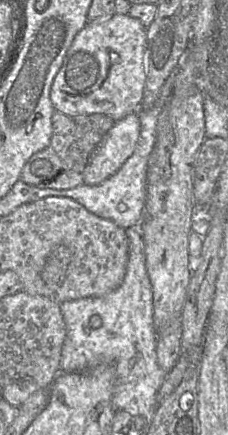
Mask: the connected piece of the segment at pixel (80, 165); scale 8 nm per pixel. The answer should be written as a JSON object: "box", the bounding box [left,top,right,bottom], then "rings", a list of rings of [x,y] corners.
{"box":[20,110,113,189],"rings":[[[55,110],[50,144],[33,154],[21,170],[20,180],[38,188],[72,189],[83,183],[85,167],[97,146],[113,126],[109,116],[95,113],[69,116]]]}

